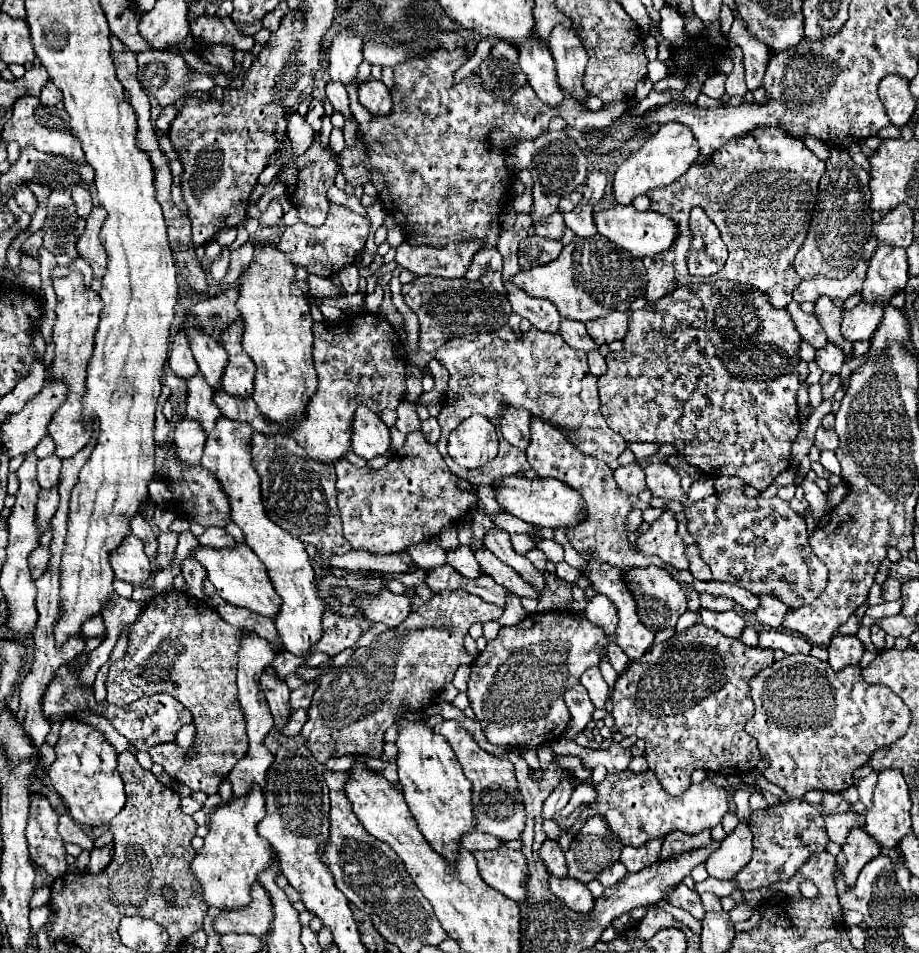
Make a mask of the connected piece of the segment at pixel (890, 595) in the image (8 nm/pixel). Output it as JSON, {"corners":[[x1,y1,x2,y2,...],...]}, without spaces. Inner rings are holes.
{"corners":[[887,578,883,584,883,600,899,600,901,596,901,582,895,578]]}

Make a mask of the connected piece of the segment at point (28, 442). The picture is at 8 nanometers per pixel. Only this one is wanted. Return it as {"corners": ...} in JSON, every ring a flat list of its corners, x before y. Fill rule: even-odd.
{"corners":[[47,380,43,390,31,398,17,414,7,416,1,424,1,442,7,446,9,456,31,452,39,440,47,434,47,426,67,400,67,384,59,380]]}

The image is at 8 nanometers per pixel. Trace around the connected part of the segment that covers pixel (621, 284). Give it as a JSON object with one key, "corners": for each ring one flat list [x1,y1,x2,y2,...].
{"corners":[[595,234,591,238,575,238,553,262,521,270,509,280,531,296,551,300,561,318,587,322,607,316,613,310,629,310,629,304,645,294,647,272,643,260,607,242,601,234]]}

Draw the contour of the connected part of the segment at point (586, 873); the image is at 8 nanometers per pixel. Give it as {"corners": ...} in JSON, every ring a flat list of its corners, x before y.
{"corners":[[591,816,577,832,577,836,571,842,571,848,565,854,569,878,581,880,585,884,595,880,601,874,601,870,619,860,621,850,623,842,611,832,605,816]]}

